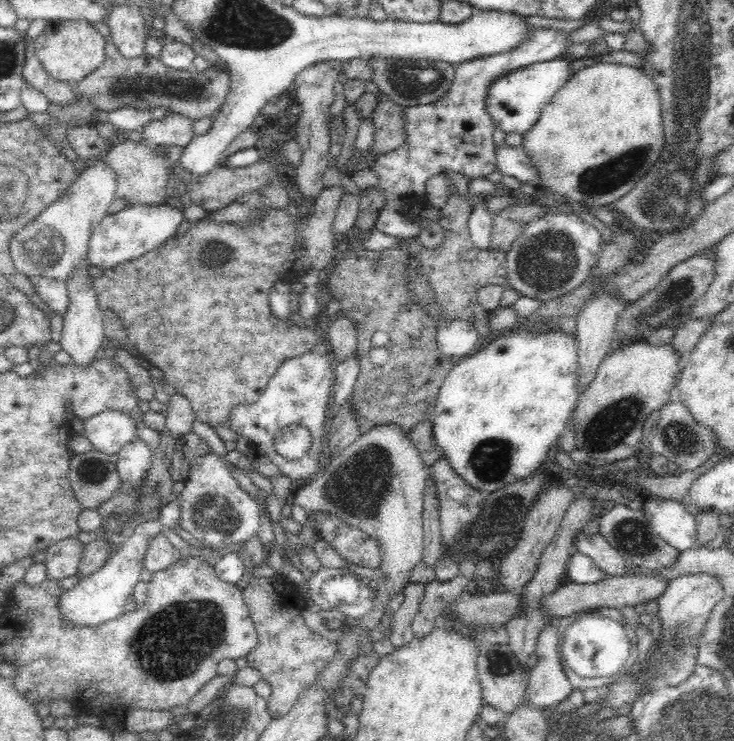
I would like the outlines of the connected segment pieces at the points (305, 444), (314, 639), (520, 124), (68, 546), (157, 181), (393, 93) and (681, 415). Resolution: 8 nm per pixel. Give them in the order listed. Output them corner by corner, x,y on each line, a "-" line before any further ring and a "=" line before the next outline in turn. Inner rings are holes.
300,424
281,428
274,437
275,451
286,460
298,460
310,448
310,431
=
246,586
241,589
247,606
252,602
262,608
250,608
250,618
257,631
257,645
245,656
247,666
255,668
261,679
271,686
272,694
268,700
268,713
272,719
288,715
297,699
305,692
306,686
314,684
318,674
326,668
326,664
336,656
338,645
332,643
316,632
313,632
300,614
292,614
294,608
286,614
284,610
270,608
274,604
272,598
278,596
278,588
274,586
=
564,58
548,59
546,62
535,62
531,65
500,75
492,81
488,94
485,96
485,107
492,117
495,128
510,134
526,136
526,132
536,124
543,108
552,100
552,97
566,84
572,74
570,64
=
71,536
52,543
45,552
44,565
48,579
59,581
74,576
83,555
85,545
77,536
=
126,139
121,143
112,144
102,156
106,165
112,168
116,175
116,198
124,198
128,204
126,206
142,204
142,205
157,205
166,201
166,184
170,177
168,176
168,160
162,155
158,155
154,149
150,149
144,143
=
385,58
366,59
372,67
372,81
376,82
383,98
403,107
430,104
444,97
451,87
455,66
449,62
430,60
408,60
406,63
392,62
=
674,398
660,408
658,422
652,429
649,439
651,452
660,454
668,460
675,474
682,474
702,466
713,454
716,454
716,434
708,425
698,423
681,400

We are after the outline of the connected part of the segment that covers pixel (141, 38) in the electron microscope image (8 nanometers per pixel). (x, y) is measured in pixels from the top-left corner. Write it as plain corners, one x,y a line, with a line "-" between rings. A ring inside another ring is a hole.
122,4
114,7
109,15
105,24
110,29
111,41
120,54
126,58
146,56
144,47
147,29
140,8

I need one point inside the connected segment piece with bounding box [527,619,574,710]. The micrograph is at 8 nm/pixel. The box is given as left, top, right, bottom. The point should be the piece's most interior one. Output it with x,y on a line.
548,685

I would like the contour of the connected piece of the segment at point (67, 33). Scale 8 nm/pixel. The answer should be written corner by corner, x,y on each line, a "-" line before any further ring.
84,20
50,21
41,35
35,38
36,56
45,71
56,80
70,85
86,78
105,61
105,38

